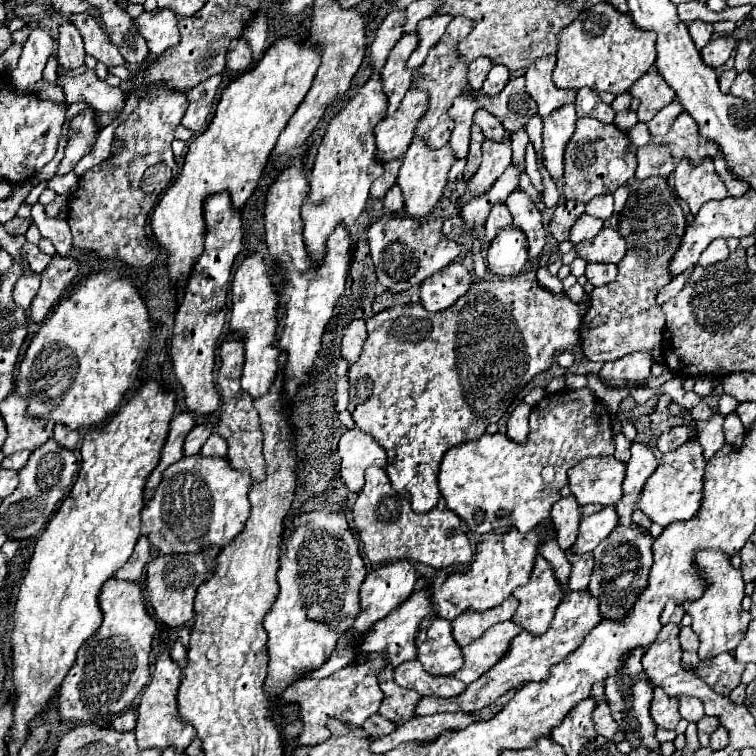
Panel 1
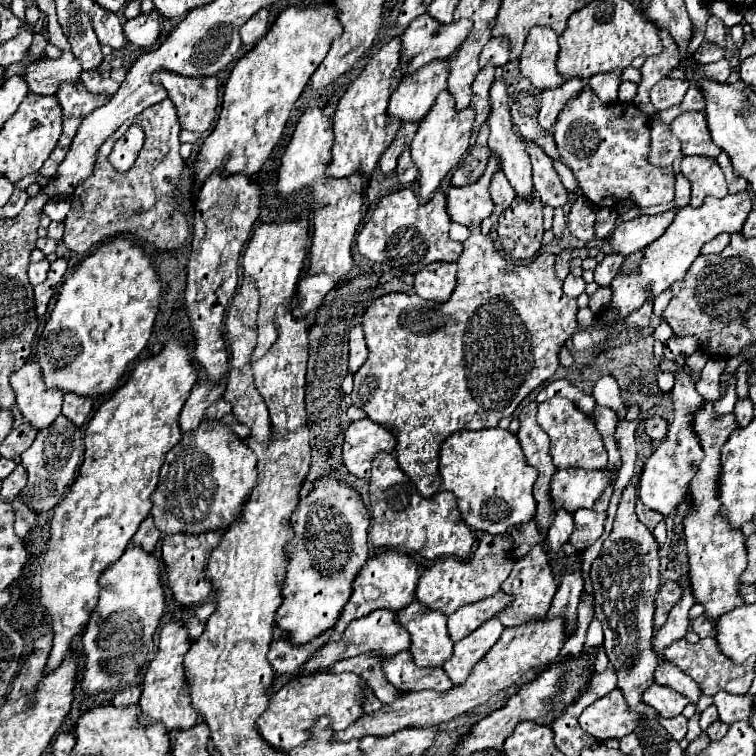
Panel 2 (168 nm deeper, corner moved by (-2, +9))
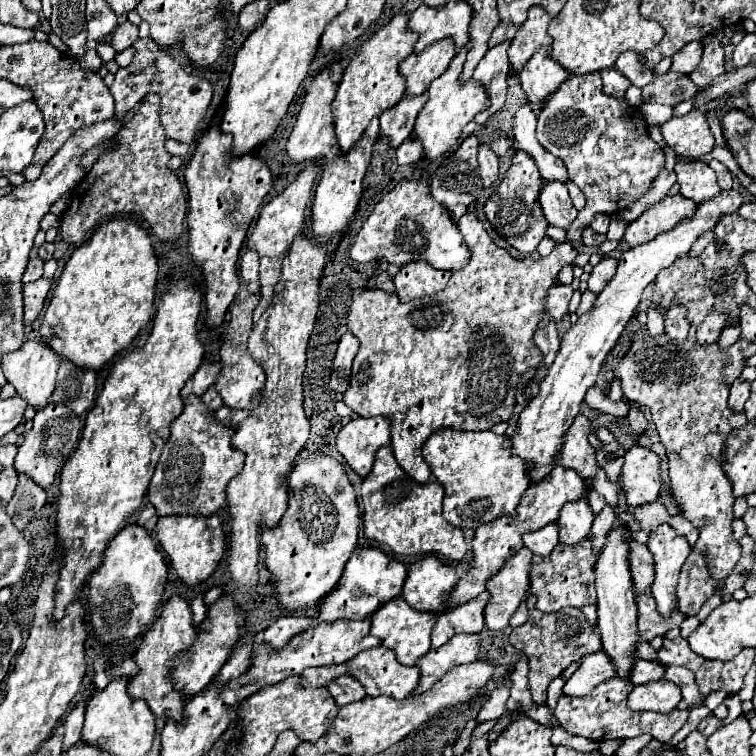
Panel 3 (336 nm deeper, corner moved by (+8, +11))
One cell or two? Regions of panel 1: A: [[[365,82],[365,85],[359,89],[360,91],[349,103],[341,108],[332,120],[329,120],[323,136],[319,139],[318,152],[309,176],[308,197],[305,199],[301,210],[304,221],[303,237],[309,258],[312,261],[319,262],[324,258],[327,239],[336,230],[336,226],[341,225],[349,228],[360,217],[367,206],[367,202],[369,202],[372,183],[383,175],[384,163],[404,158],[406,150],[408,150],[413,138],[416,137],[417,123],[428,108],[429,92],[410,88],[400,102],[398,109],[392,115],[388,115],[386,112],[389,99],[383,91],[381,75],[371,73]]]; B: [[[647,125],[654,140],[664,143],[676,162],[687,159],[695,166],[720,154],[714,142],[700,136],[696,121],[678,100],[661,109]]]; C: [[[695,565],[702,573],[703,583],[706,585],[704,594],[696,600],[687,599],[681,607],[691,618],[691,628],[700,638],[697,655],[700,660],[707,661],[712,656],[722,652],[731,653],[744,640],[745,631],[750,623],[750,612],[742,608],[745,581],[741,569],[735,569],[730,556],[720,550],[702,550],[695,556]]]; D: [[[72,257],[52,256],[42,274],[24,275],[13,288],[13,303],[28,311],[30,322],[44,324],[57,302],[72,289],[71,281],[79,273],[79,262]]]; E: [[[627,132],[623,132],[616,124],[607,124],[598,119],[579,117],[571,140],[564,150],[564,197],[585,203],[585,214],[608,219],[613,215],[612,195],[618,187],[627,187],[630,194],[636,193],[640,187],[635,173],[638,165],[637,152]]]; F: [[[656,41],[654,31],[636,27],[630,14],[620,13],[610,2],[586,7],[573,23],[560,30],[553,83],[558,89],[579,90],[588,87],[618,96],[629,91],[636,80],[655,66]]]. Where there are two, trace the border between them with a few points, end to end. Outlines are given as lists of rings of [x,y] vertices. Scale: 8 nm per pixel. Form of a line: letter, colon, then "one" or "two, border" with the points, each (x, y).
A: two, border (385, 113), (373, 129), (376, 158), (383, 164)
B: two, border (685, 110), (673, 121), (670, 130), (658, 139)
C: one
D: two, border (41, 274), (37, 293), (29, 304), (28, 310)
E: two, border (611, 196), (608, 193), (599, 194), (585, 203)
F: one

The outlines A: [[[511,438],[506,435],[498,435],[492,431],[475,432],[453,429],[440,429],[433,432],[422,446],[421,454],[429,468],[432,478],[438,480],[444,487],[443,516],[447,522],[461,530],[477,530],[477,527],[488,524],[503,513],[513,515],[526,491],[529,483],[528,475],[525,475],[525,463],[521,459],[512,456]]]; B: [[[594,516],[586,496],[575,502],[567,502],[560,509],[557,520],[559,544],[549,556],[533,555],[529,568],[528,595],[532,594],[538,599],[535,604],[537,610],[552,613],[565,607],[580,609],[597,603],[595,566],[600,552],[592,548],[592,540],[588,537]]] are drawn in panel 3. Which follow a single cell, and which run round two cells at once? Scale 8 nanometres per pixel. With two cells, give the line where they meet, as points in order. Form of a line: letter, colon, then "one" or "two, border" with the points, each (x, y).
A: one
B: two, border (587, 537), (573, 544), (559, 542)

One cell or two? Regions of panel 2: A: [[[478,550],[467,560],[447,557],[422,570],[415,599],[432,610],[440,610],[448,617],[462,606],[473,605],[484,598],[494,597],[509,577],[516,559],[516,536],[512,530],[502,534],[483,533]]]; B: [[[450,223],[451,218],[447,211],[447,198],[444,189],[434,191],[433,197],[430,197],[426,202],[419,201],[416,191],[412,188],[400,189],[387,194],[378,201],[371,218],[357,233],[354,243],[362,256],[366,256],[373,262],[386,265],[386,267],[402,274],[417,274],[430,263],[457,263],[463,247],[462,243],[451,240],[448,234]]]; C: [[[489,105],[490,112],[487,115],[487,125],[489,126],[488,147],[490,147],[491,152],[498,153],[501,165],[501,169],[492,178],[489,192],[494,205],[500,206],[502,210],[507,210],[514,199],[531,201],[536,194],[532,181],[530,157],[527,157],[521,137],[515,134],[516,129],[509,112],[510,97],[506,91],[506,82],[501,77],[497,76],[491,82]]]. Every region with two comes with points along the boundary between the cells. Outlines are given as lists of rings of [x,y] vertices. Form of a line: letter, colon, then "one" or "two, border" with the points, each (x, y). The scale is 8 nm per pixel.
A: one
B: one
C: two, border (501, 168), (509, 183), (516, 197)

